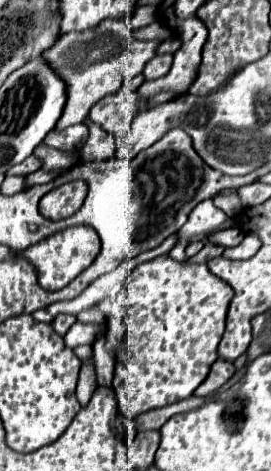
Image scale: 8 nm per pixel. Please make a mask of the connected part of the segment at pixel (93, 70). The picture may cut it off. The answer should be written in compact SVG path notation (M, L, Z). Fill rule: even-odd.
M108 19L106 23L100 23L100 27L94 31L60 35L56 43L42 53L42 59L66 83L66 105L60 121L56 123L56 131L82 123L96 101L118 91L126 75L128 79L132 79L134 75L142 73L144 65L156 55L156 47L158 47L158 41L134 39L126 23L120 19ZM94 37L104 37L104 45L96 45Z

